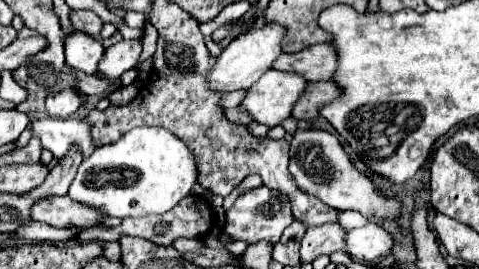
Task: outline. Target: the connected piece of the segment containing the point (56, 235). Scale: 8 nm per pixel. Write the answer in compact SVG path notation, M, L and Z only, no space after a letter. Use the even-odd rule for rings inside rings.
M32 223L32 225L26 225L22 229L16 231L22 239L26 241L52 241L52 243L58 243L58 241L70 241L70 237L74 237L78 233L78 229L54 229L46 223Z

